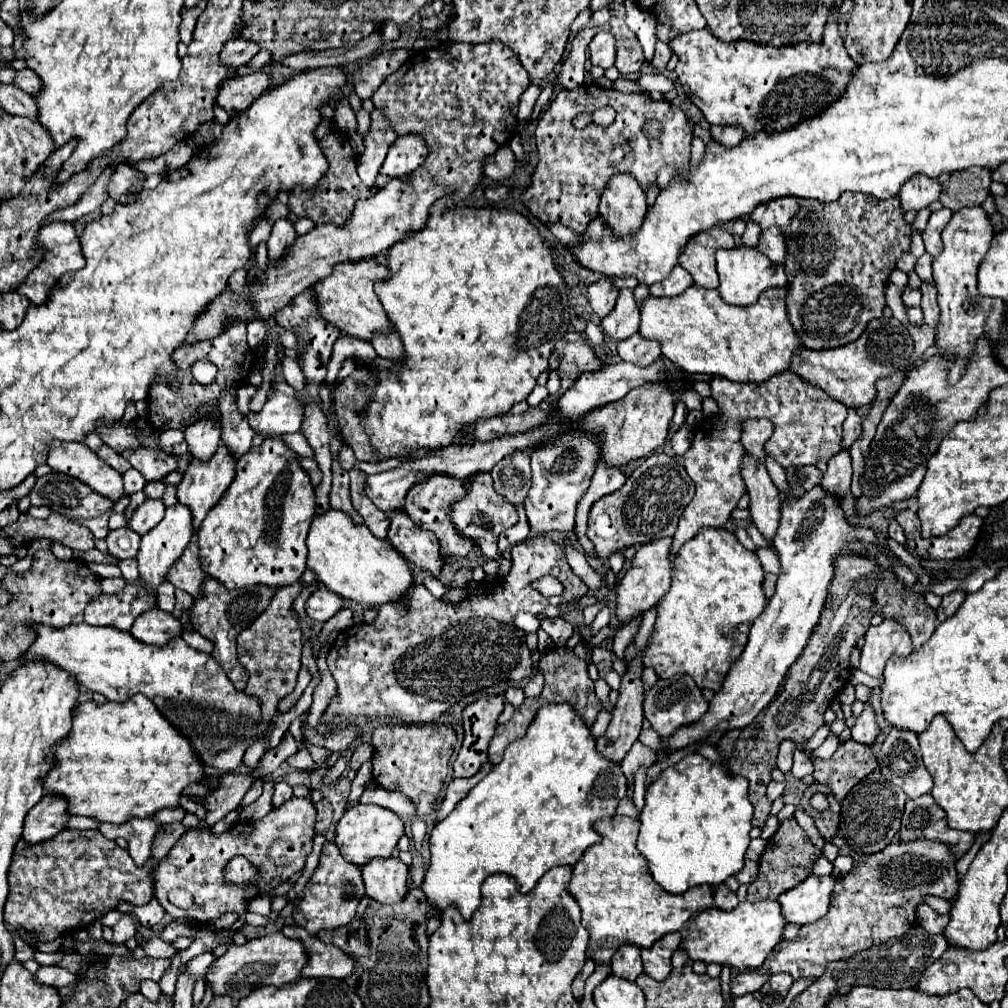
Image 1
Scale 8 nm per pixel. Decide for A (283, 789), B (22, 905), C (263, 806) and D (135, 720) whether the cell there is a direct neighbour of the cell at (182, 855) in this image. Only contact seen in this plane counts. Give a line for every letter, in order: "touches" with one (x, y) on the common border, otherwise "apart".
A: touches (283, 803)
B: touches (153, 882)
C: touches (256, 820)
D: apart

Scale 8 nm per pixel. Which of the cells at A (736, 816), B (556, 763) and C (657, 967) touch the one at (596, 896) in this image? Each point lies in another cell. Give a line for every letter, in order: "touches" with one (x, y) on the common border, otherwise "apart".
A: touches (650, 872)
B: touches (598, 833)
C: touches (660, 938)

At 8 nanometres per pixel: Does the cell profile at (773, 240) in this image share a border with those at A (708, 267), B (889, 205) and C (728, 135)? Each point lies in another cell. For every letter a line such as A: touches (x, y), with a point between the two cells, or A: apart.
A: apart
B: touches (779, 230)
C: apart

